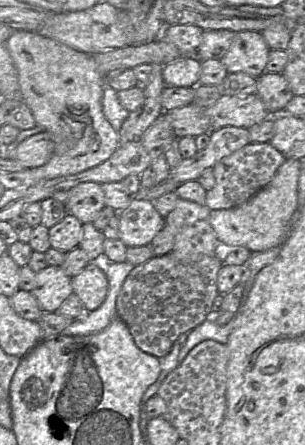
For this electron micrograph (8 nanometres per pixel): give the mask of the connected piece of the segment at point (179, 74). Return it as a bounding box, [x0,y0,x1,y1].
[162,55,201,87]

